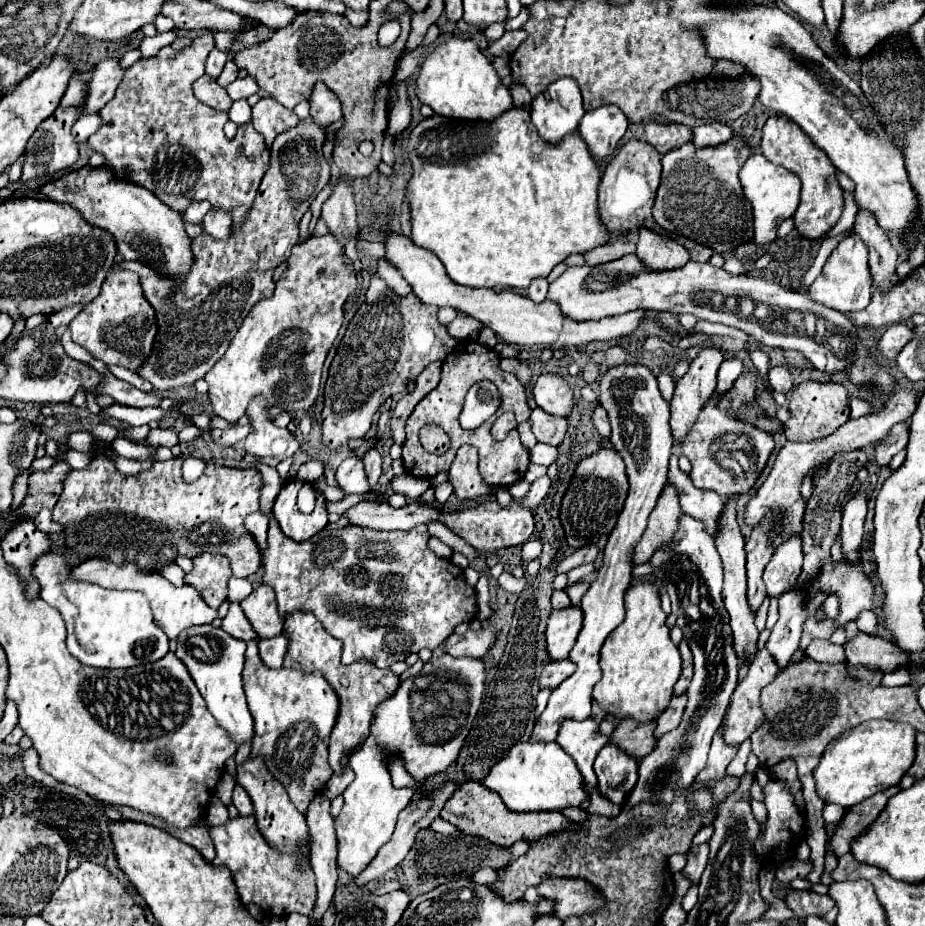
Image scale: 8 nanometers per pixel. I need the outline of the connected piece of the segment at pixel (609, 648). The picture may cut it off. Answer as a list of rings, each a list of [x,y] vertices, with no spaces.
[[[636,581],[624,595],[626,617],[606,637],[600,649],[602,679],[594,687],[594,701],[614,717],[630,717],[640,723],[652,721],[668,707],[672,687],[680,677],[680,653],[670,639],[666,613],[660,607],[658,587],[650,581]]]

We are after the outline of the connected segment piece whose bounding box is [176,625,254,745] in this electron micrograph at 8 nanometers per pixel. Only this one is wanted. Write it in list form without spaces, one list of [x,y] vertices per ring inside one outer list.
[[[200,625],[200,627],[188,627],[176,637],[176,657],[184,661],[184,665],[190,671],[190,677],[194,679],[200,695],[204,697],[210,713],[216,717],[220,727],[224,727],[232,737],[236,737],[236,743],[242,745],[246,739],[252,739],[254,735],[254,723],[252,715],[246,705],[244,689],[242,689],[242,669],[244,669],[244,641],[232,639],[226,631],[214,627],[214,625]]]

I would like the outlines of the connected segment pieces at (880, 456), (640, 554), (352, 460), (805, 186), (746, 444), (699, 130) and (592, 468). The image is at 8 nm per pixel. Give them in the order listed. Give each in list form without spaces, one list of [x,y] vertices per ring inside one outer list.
[[[898,423],[894,425],[888,435],[884,439],[880,439],[876,443],[876,449],[874,449],[874,463],[878,467],[884,467],[892,461],[892,457],[902,451],[908,443],[908,423]]]
[[[664,485],[656,509],[648,517],[648,527],[642,535],[642,541],[634,547],[632,565],[648,563],[650,557],[662,549],[668,547],[674,541],[674,535],[678,531],[678,519],[680,515],[680,503],[678,503],[678,489],[674,485]]]
[[[356,455],[344,459],[338,465],[336,483],[348,495],[352,495],[352,493],[360,495],[360,493],[368,493],[370,491],[370,485],[368,485],[366,473],[364,473],[364,465],[362,465],[362,461]]]
[[[774,115],[766,121],[760,147],[762,147],[762,155],[768,161],[794,171],[802,181],[802,197],[800,197],[800,205],[794,213],[796,231],[808,239],[818,239],[824,233],[828,233],[844,209],[844,197],[842,197],[842,189],[836,179],[836,167],[832,167],[832,161],[786,115],[784,117]]]
[[[710,399],[700,413],[700,419],[696,421],[692,435],[688,435],[688,439],[684,439],[680,447],[682,455],[692,463],[692,483],[698,489],[710,489],[726,499],[732,499],[734,495],[744,495],[750,491],[750,487],[764,471],[776,443],[768,431],[762,431],[738,419],[730,419],[726,413],[716,409],[714,401]]]
[[[708,123],[692,129],[692,143],[696,147],[712,147],[732,139],[732,129],[724,123]]]
[[[600,449],[598,453],[580,461],[574,479],[562,499],[562,509],[560,509],[560,519],[566,531],[568,545],[580,549],[584,545],[596,543],[600,535],[610,533],[624,507],[626,495],[628,495],[628,475],[626,475],[626,465],[620,459],[618,451]]]

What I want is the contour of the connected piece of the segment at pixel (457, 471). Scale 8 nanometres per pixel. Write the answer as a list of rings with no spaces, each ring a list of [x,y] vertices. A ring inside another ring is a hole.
[[[462,445],[456,451],[456,459],[448,473],[458,499],[472,499],[492,493],[492,487],[488,487],[488,483],[480,477],[478,451],[472,445]]]

